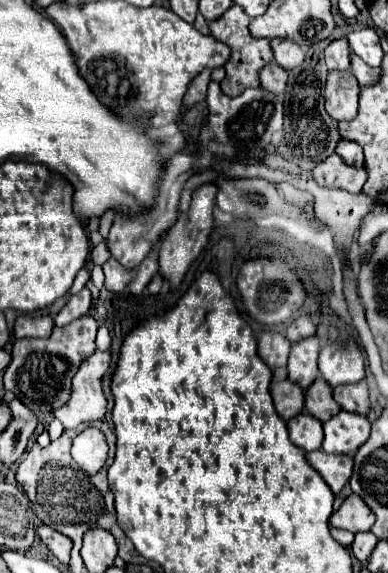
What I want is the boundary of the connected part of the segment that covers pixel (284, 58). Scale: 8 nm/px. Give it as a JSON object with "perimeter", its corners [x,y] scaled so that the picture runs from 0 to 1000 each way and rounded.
{"perimeter":[[[704,68],[698,82],[704,82],[709,106],[740,124],[776,113],[786,103],[786,92],[776,89],[776,82],[745,68]]]}

